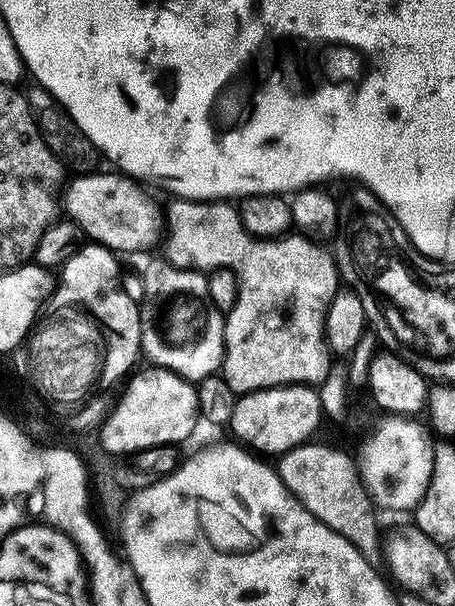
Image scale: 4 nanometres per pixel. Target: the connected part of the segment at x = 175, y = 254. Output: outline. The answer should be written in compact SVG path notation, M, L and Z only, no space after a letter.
M190 198L171 199L168 210L166 208L166 233L162 238L162 247L164 246L163 257L169 264L176 266L178 269L191 269L201 272L211 272L214 270L229 270L234 272L236 283L238 284L238 296L234 308L227 311L224 319L224 361L222 367L222 377L226 384L235 394L249 394L255 390L265 390L271 386L294 386L297 384L320 384L320 381L328 374L333 359L330 357L330 351L324 340L324 317L330 308L330 300L334 300L336 291L341 289L342 283L339 272L336 270L333 251L326 245L319 246L319 241L305 236L300 232L289 232L279 238L256 238L242 224L240 211L235 205L229 204L224 200L213 200L211 202L193 202Z

